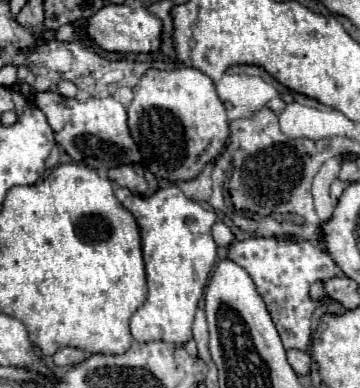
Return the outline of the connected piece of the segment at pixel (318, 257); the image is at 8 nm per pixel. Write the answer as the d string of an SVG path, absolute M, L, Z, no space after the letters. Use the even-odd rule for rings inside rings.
M254 238L254 240L232 242L228 250L228 258L234 260L238 266L242 266L254 280L256 290L260 298L264 300L272 316L272 322L282 338L282 344L286 348L308 350L308 340L312 332L310 318L316 306L320 304L320 302L310 300L308 290L310 290L310 284L316 280L322 280L322 276L336 276L334 260L318 244L308 244L298 238L296 240Z

